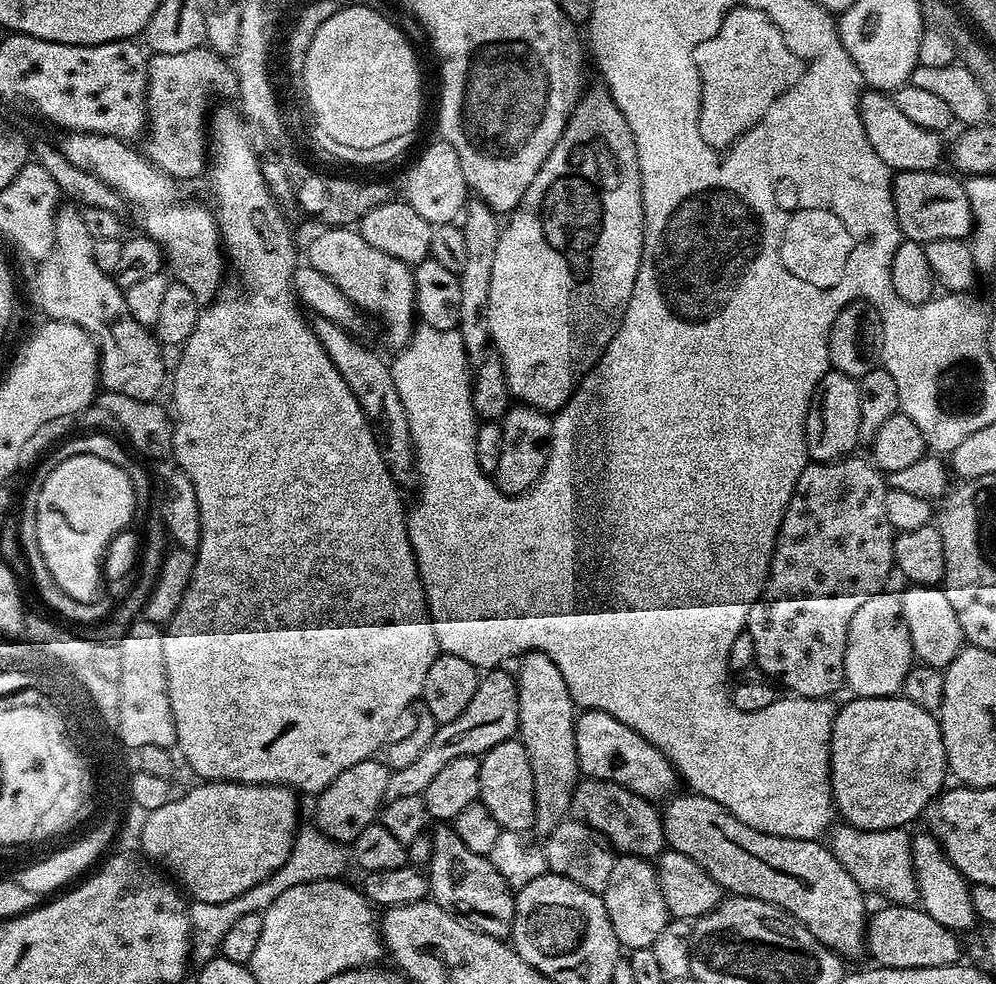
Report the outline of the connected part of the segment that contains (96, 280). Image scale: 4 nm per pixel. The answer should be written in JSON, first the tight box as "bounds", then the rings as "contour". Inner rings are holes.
{"bounds":[36,202,166,400],"contour":[[[71,202],[61,203],[56,209],[54,222],[54,246],[46,258],[39,261],[36,272],[36,300],[45,312],[48,320],[61,320],[76,324],[96,343],[96,351],[100,357],[99,383],[109,392],[127,394],[130,398],[139,400],[156,400],[159,397],[160,387],[166,384],[166,368],[164,372],[164,356],[162,345],[155,335],[145,325],[140,324],[130,314],[130,306],[126,306],[124,289],[119,288],[115,279],[109,273],[98,270],[94,263],[94,240],[86,231],[82,222],[82,211]]]}

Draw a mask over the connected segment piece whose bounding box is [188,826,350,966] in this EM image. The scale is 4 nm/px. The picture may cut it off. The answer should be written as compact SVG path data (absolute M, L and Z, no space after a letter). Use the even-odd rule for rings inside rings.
M315 826L301 827L296 833L286 862L282 862L282 866L278 866L278 870L274 870L274 874L270 874L265 880L258 882L258 886L246 890L246 894L242 894L238 898L230 898L230 902L192 900L188 904L188 921L192 931L191 963L199 966L217 955L222 938L226 938L226 930L230 930L230 926L234 926L234 922L238 922L238 918L242 918L242 914L251 912L263 914L271 904L278 902L278 898L282 898L282 894L286 894L286 890L299 884L343 877L345 875L344 867L347 864L350 864L350 856L345 845L338 840L332 840Z

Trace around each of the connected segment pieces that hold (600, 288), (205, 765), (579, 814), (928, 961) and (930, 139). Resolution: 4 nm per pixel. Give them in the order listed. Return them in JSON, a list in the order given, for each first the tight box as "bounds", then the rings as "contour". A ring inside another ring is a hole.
[{"bounds":[488,86,644,414],"contour":[[[597,86],[583,93],[577,103],[576,111],[568,119],[568,125],[558,138],[558,142],[550,150],[546,162],[534,174],[534,182],[526,190],[520,205],[507,217],[501,227],[498,238],[498,254],[494,254],[494,270],[490,274],[490,294],[488,295],[488,339],[491,347],[502,358],[502,370],[506,370],[506,383],[513,401],[529,404],[532,408],[555,414],[574,394],[574,390],[584,381],[584,375],[600,361],[606,346],[610,346],[610,338],[618,334],[618,326],[622,326],[622,318],[626,314],[626,306],[630,302],[630,294],[634,290],[634,282],[638,278],[638,266],[642,258],[642,238],[644,237],[644,215],[642,214],[642,182],[638,170],[638,150],[634,146],[634,134],[630,134],[630,126],[626,126],[626,118],[622,118],[622,110],[614,106],[612,95],[607,88]]]},{"bounds":[162,118,438,794],"contour":[[[240,118],[237,119],[232,125],[226,124],[221,128],[216,140],[214,138],[213,152],[210,156],[212,196],[216,199],[216,204],[214,203],[216,227],[220,229],[220,242],[226,253],[226,260],[230,265],[231,275],[232,272],[236,275],[236,281],[232,285],[229,283],[211,304],[201,307],[200,317],[194,326],[194,334],[190,334],[188,341],[179,349],[180,361],[177,362],[176,369],[173,372],[171,369],[170,372],[170,388],[172,384],[172,404],[170,403],[170,408],[174,413],[174,427],[172,429],[174,454],[176,455],[179,471],[188,475],[190,482],[194,486],[194,494],[198,494],[198,510],[202,518],[202,538],[200,539],[200,545],[194,550],[196,553],[196,565],[194,566],[194,574],[190,578],[190,586],[186,590],[178,610],[172,615],[172,619],[168,621],[164,628],[162,650],[166,653],[166,686],[170,694],[170,710],[174,714],[176,748],[178,752],[184,755],[181,756],[183,763],[190,765],[196,771],[197,777],[201,781],[233,780],[239,784],[282,784],[300,794],[303,794],[303,792],[319,794],[323,792],[326,786],[330,786],[330,782],[334,782],[334,778],[338,778],[338,774],[342,774],[342,770],[350,770],[350,766],[358,766],[358,762],[373,759],[383,749],[384,745],[388,743],[392,734],[392,728],[398,722],[398,714],[402,714],[402,710],[406,710],[406,706],[410,706],[415,700],[423,697],[426,673],[429,672],[430,666],[434,666],[438,655],[438,645],[432,619],[428,617],[428,603],[424,597],[424,587],[420,581],[420,572],[416,569],[416,555],[410,546],[408,513],[406,511],[406,500],[404,504],[403,498],[400,497],[400,492],[402,492],[401,485],[397,484],[395,478],[392,477],[386,462],[382,458],[380,443],[376,441],[376,436],[372,433],[370,425],[368,425],[368,419],[358,402],[358,398],[354,398],[350,386],[346,386],[346,378],[342,378],[342,374],[338,374],[334,362],[330,362],[330,354],[326,354],[326,350],[318,342],[311,323],[307,319],[304,321],[305,313],[296,299],[296,293],[292,290],[292,275],[298,263],[296,240],[292,237],[292,228],[288,225],[287,218],[284,217],[284,214],[286,214],[285,209],[272,196],[267,182],[263,178],[261,161],[257,159],[254,150],[251,148],[251,143],[248,141],[245,121]]]},{"bounds":[571,779,665,858],"contour":[[[581,779],[572,795],[571,819],[582,822],[612,843],[617,853],[645,858],[659,857],[665,851],[662,812],[653,801],[642,798],[609,780]]]},{"bounds":[866,903,961,968],"contour":[[[889,903],[866,920],[866,952],[882,968],[925,968],[950,966],[961,959],[960,940],[953,929],[930,918],[919,906]]]},{"bounds":[860,90,946,172],"contour":[[[868,90],[860,98],[860,117],[866,130],[866,138],[870,146],[874,146],[874,154],[886,162],[886,166],[896,172],[910,170],[926,170],[931,172],[941,167],[940,159],[946,156],[946,140],[939,132],[926,130],[926,126],[918,126],[918,122],[910,122],[902,110],[898,110],[895,99],[891,95],[875,90]]]}]

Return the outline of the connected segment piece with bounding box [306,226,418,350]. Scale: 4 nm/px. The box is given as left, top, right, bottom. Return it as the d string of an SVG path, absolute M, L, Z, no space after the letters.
M328 226L308 244L306 262L319 270L369 317L377 316L384 327L384 340L392 350L405 348L417 323L416 291L413 269L398 258L390 258L383 250L370 246L366 238L352 226Z

